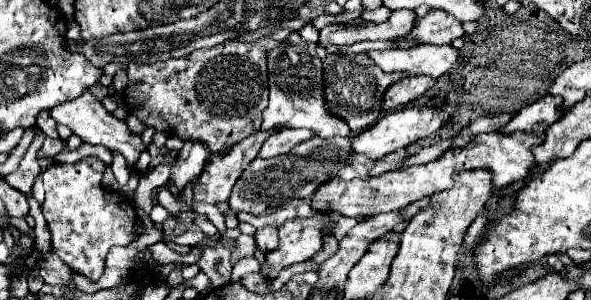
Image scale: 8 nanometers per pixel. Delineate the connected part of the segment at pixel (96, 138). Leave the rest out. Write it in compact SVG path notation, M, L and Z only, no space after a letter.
M89 90L83 92L83 96L75 98L75 100L69 100L69 102L63 102L63 104L55 106L55 108L51 110L51 116L55 118L55 122L69 126L69 128L73 130L73 134L77 134L83 142L93 144L93 146L95 146L95 144L101 144L101 146L105 146L105 148L111 150L111 152L123 154L123 158L127 160L127 166L129 166L129 168L135 166L135 162L137 162L137 158L139 158L139 154L141 154L143 150L151 152L153 162L161 162L161 164L173 164L173 162L177 160L177 156L179 156L177 150L167 150L165 146L161 146L161 148L153 148L153 144L145 146L145 144L141 142L141 134L131 132L131 130L127 128L125 120L113 118L113 116L103 108L103 104L101 104Z

